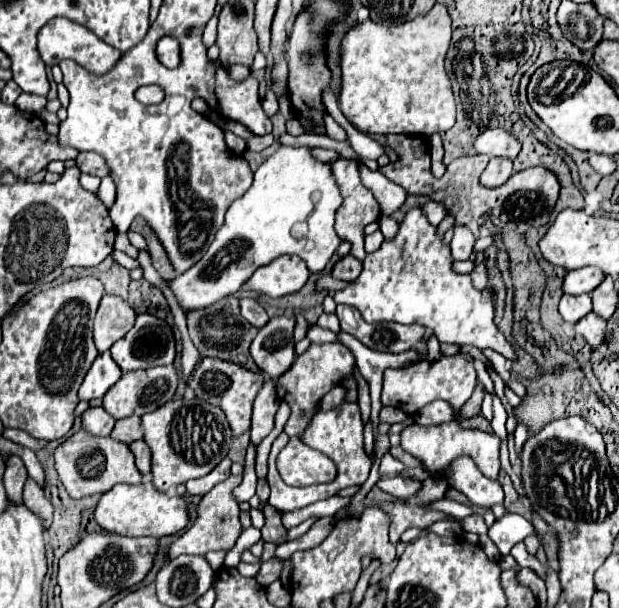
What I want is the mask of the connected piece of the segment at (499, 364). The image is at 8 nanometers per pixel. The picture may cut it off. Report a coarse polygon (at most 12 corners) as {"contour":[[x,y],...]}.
{"contour":[[482,351],[490,359],[494,371],[508,385],[512,375],[506,369],[506,359],[496,351]]}

